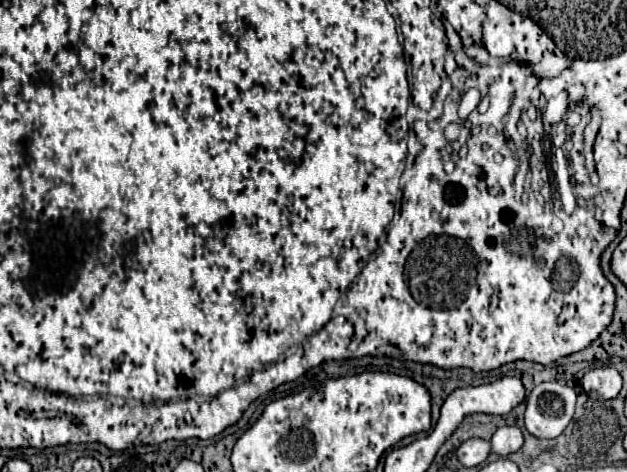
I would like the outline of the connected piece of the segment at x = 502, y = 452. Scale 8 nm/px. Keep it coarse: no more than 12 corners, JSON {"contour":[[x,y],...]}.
{"contour":[[502,426],[492,436],[492,452],[508,456],[522,448],[518,426]]}

